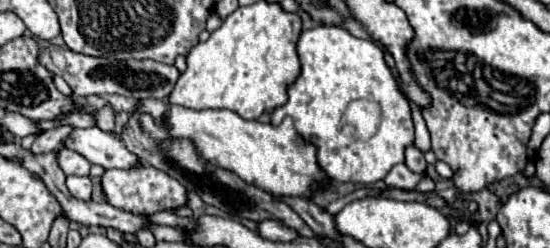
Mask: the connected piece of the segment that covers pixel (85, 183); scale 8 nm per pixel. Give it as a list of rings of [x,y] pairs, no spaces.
[[[69,175],[67,177],[67,189],[73,197],[81,199],[81,201],[89,201],[91,199],[91,179],[89,177],[77,177],[77,175]]]

